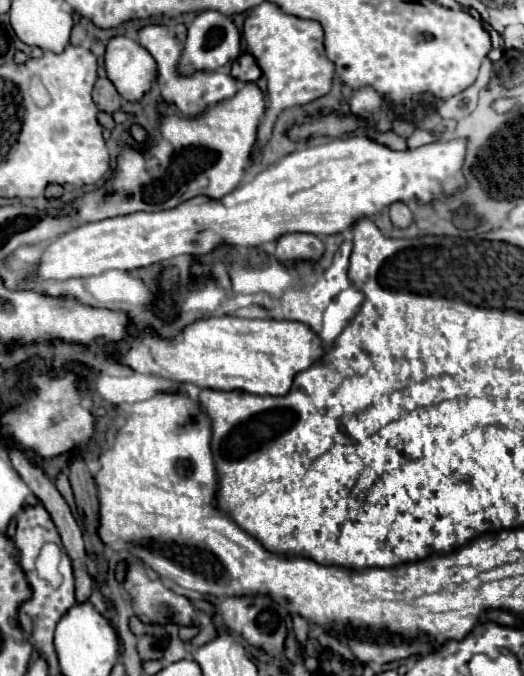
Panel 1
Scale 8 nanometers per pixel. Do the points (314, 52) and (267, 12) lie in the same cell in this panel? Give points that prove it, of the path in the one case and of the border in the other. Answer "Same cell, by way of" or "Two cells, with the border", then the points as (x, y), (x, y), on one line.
Same cell, by way of (287, 34)

